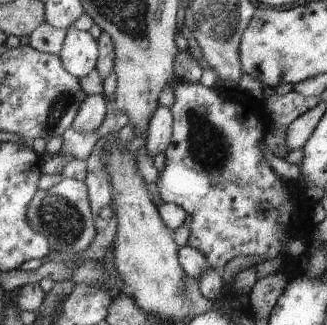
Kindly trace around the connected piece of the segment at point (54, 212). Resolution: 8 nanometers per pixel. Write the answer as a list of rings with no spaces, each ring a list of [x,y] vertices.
[[[62,178],[60,183],[36,191],[29,203],[28,220],[32,229],[48,238],[52,251],[62,253],[82,253],[99,230],[89,204],[87,185],[74,178]]]

